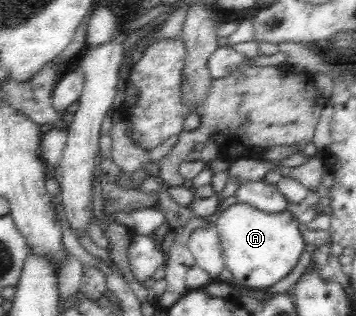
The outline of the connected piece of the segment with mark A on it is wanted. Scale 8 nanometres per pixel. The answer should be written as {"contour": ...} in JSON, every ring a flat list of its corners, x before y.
{"contour":[[238,201,223,210,216,222,216,230,225,267,233,274,233,281,242,287,266,290,283,279,295,267,306,244,297,229,298,224,287,209,283,213,263,213]]}

